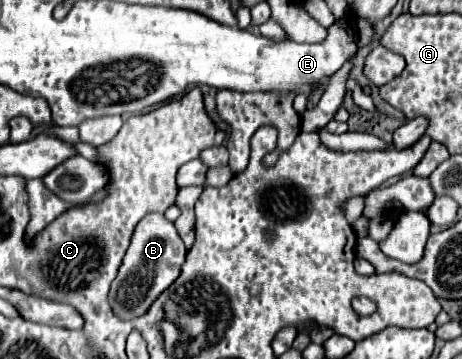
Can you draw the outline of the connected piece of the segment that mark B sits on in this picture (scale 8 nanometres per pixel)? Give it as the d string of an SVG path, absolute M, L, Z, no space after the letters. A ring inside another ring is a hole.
M158 212L144 216L134 230L130 248L110 288L110 304L114 314L118 314L124 320L142 316L152 306L152 302L178 278L180 266L184 264L184 256L186 256L186 248L174 224L168 222L164 214Z

